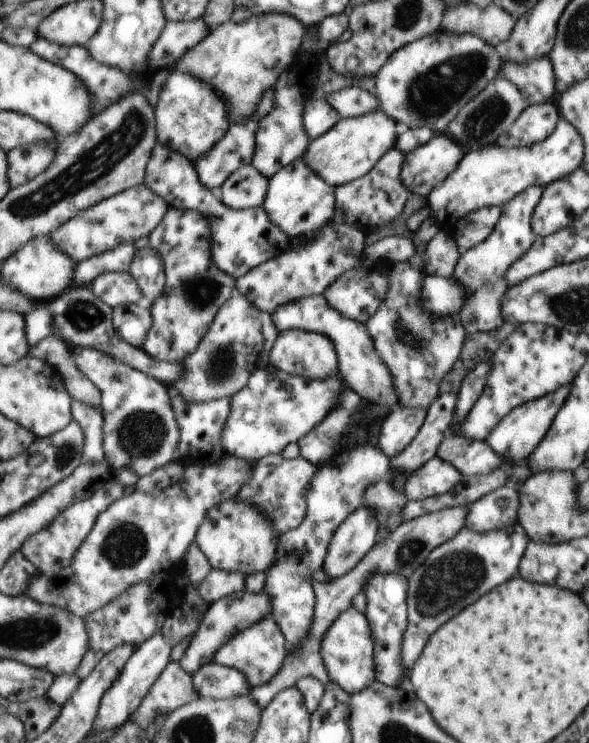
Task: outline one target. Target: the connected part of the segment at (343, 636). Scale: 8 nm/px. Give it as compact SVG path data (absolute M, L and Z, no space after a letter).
M352 606L343 611L322 636L320 654L331 682L339 685L339 688L347 694L352 695L354 692L362 691L365 687L369 687L373 680L376 680L374 641L369 622Z

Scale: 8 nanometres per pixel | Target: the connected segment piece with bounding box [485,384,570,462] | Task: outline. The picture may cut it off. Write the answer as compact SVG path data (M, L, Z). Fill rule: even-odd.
M567 384L563 387L557 387L549 395L542 396L529 403L520 404L500 419L498 424L492 428L490 434L487 435L485 442L502 459L513 462L525 461L529 455L533 454L534 448L545 438L546 432L550 430L551 423L554 422L555 415L561 410L562 404L566 402L569 395L570 386Z

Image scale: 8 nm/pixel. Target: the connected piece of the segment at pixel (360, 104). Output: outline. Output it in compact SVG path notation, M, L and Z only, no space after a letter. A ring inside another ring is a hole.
M355 85L343 87L324 98L338 112L340 118L363 116L378 109L376 95Z

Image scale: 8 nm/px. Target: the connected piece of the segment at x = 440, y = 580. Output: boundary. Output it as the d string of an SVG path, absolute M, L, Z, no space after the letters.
M515 522L512 528L493 529L484 533L471 532L467 527L463 526L462 530L453 539L449 539L446 543L430 552L429 558L425 559L423 564L414 570L414 574L407 578L407 624L400 644L400 655L404 666L402 684L407 680L409 668L419 658L424 646L427 644L429 635L433 634L443 623L453 619L465 607L469 607L470 604L481 598L483 594L487 594L491 588L507 582L513 574L517 574L518 564L522 560L530 541L530 537L527 536L524 528L518 522Z

